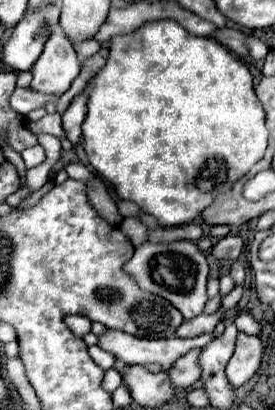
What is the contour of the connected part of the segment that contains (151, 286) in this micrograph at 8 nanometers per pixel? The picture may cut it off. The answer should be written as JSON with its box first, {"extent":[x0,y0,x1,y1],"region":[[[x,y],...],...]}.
{"extent":[123,241,209,319],"region":[[[173,241],[173,243],[143,243],[135,249],[133,257],[123,265],[123,271],[135,279],[135,283],[153,295],[167,299],[175,309],[181,311],[185,319],[199,315],[207,303],[207,277],[209,267],[205,255],[191,241]]]}

